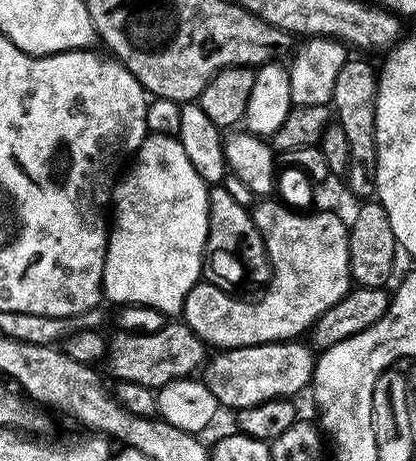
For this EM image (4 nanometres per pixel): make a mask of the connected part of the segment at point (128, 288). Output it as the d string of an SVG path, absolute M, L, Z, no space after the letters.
M146 135L131 167L113 185L109 245L101 279L104 299L113 304L142 304L176 317L185 307L187 294L202 279L201 257L208 229L209 188L191 166L187 150L175 136Z

